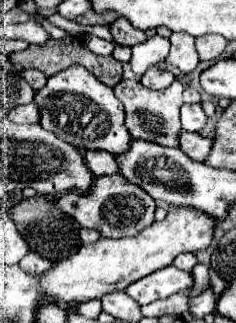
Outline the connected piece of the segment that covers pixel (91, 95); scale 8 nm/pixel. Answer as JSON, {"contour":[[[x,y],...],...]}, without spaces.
{"contour":[[[71,65],[47,79],[47,85],[35,91],[33,103],[41,113],[41,127],[55,133],[61,141],[79,151],[101,149],[109,153],[123,153],[129,149],[129,131],[125,127],[123,103],[113,95],[113,89],[101,83],[83,65]]]}

